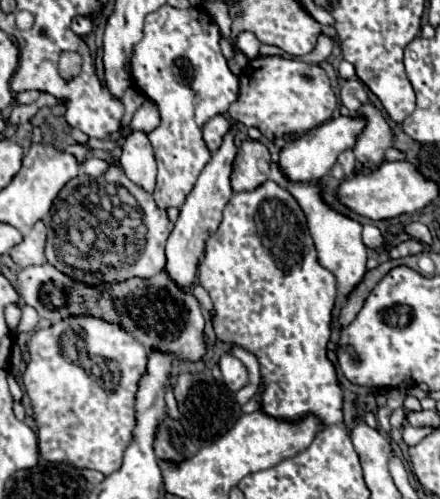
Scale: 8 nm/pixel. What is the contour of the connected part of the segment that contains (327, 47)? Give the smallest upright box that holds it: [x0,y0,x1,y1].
[303,35,333,65]

